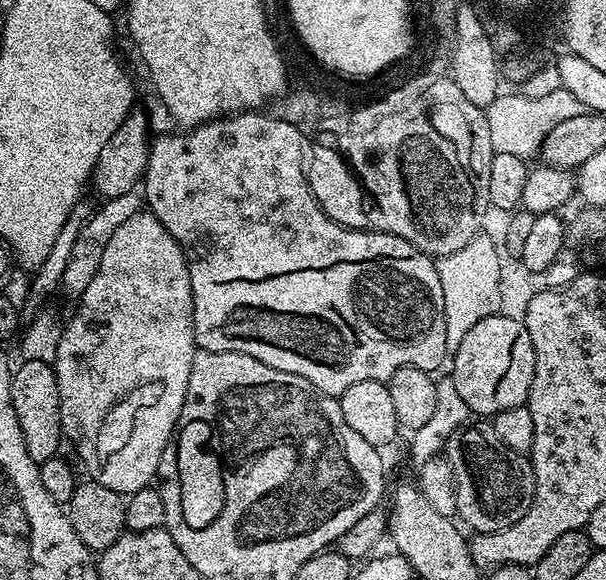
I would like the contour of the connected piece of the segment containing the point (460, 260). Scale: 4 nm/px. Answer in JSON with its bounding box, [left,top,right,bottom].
[435,232,502,351]

